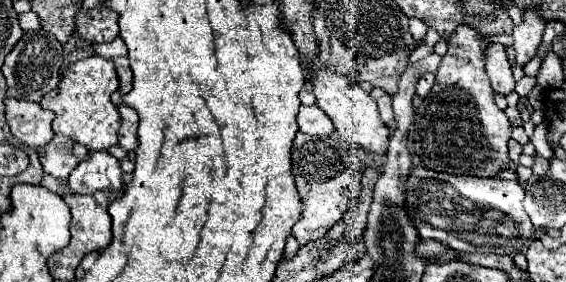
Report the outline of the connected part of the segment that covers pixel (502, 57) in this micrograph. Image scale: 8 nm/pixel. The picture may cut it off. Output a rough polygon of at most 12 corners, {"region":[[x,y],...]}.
{"region":[[489,44],[487,74],[497,94],[511,94],[515,80],[505,46]]}

